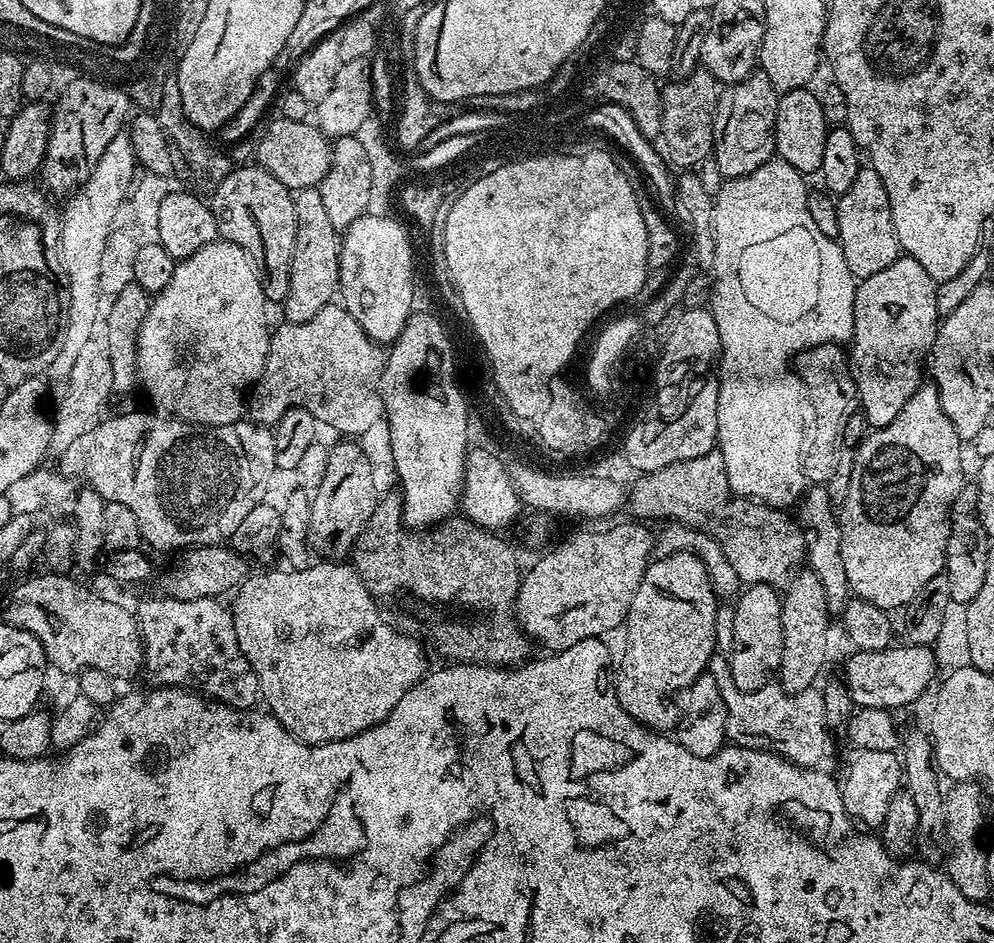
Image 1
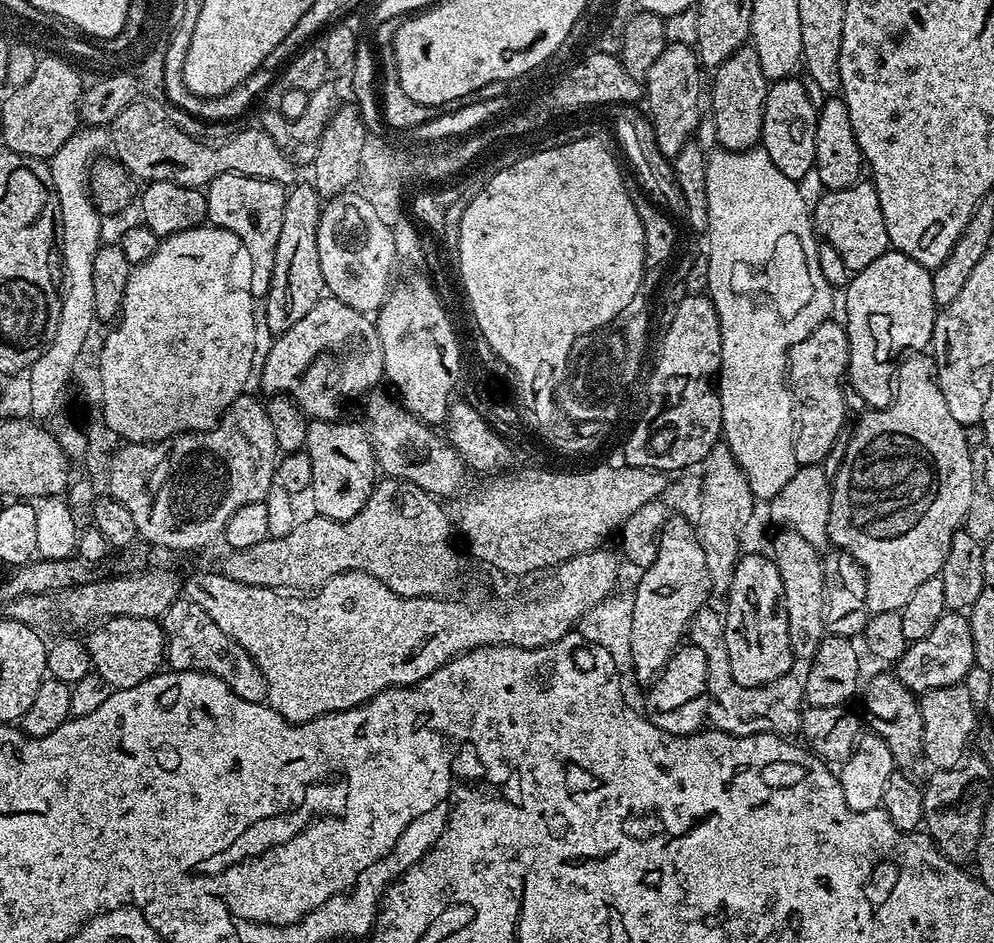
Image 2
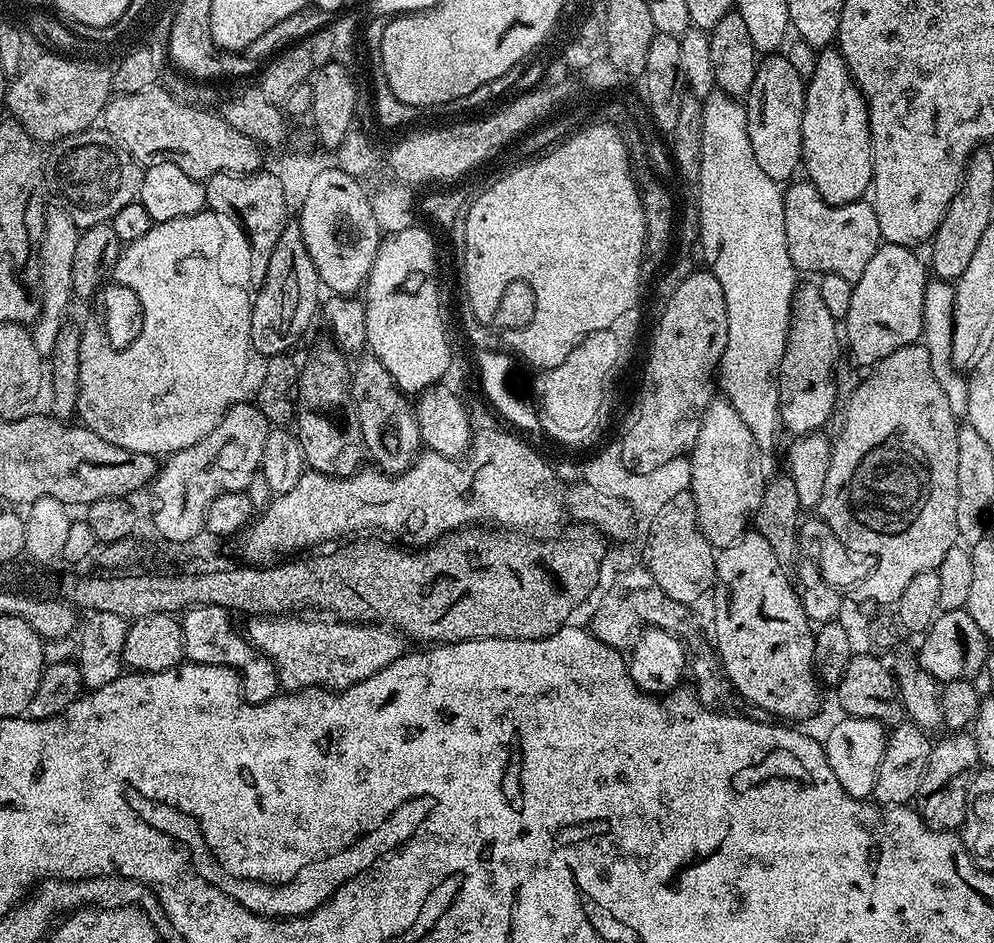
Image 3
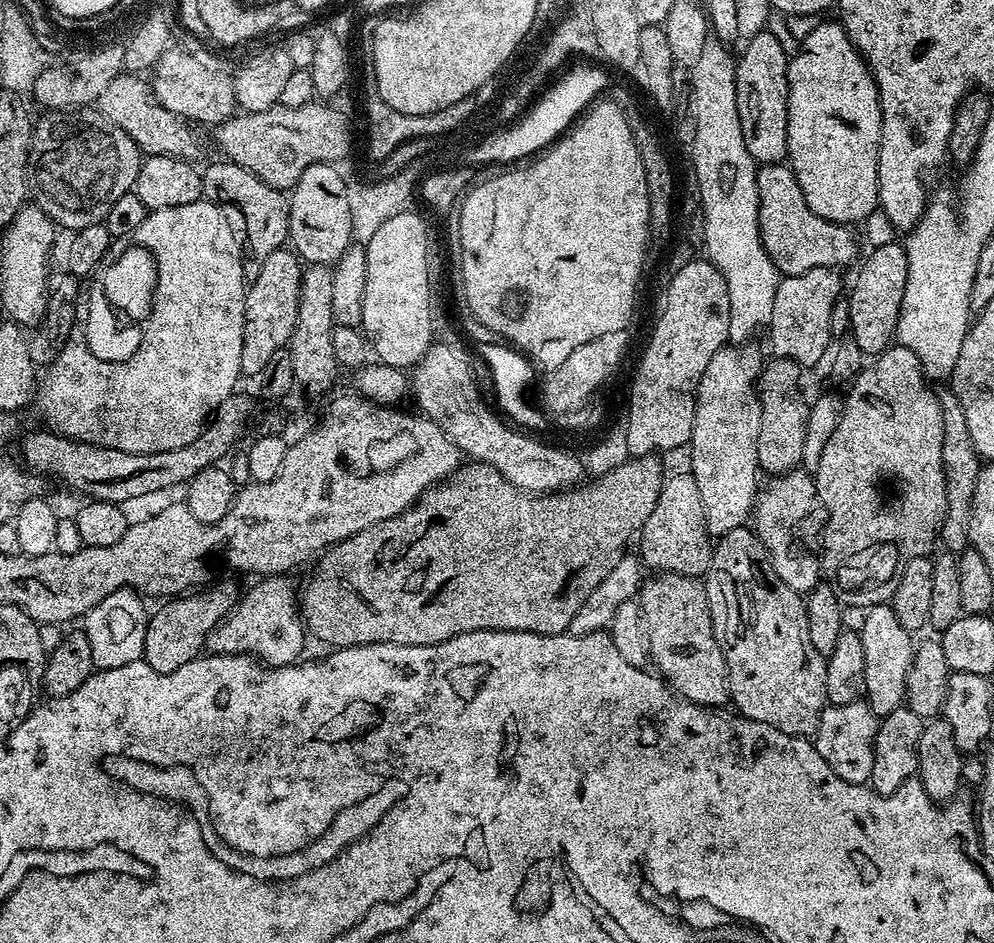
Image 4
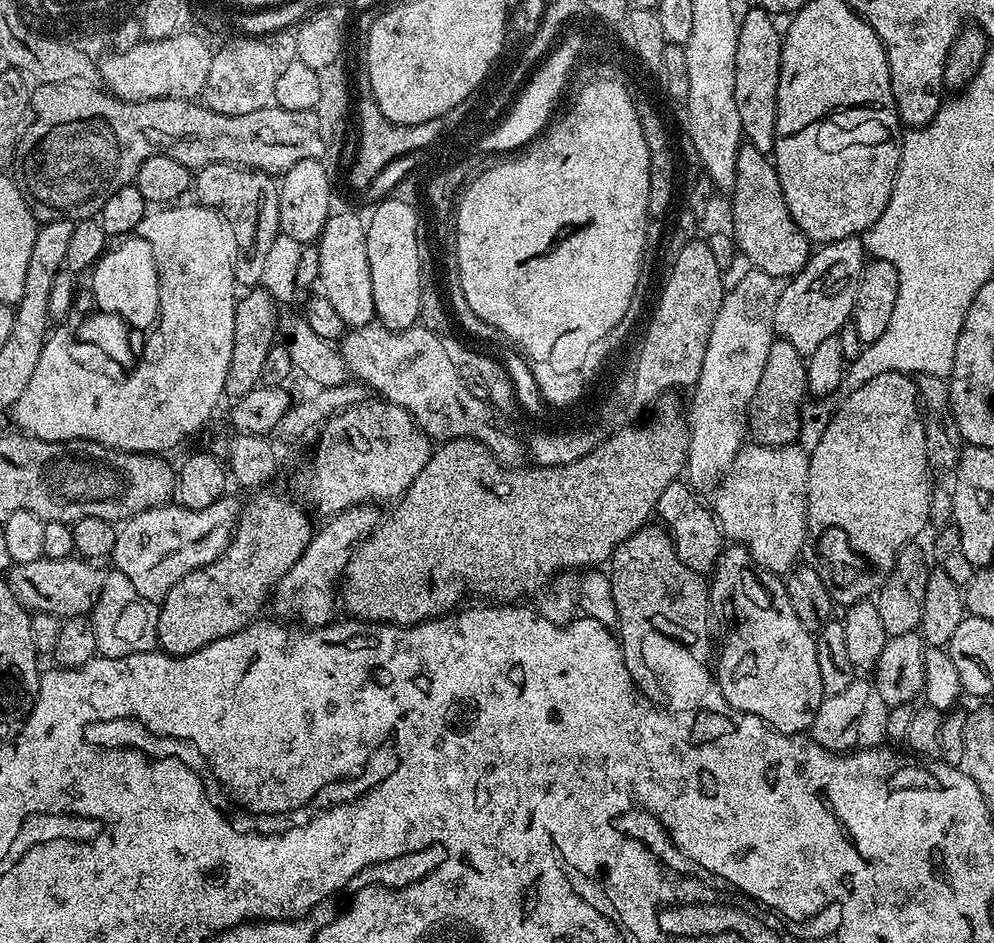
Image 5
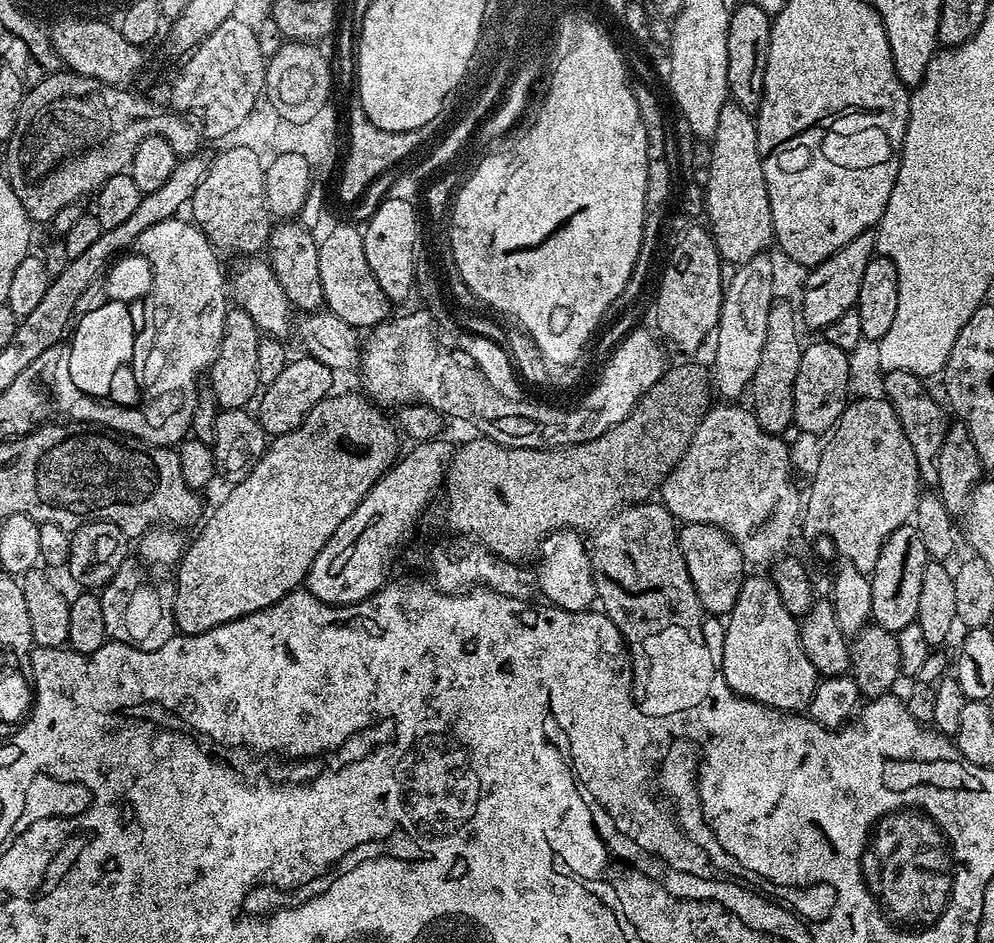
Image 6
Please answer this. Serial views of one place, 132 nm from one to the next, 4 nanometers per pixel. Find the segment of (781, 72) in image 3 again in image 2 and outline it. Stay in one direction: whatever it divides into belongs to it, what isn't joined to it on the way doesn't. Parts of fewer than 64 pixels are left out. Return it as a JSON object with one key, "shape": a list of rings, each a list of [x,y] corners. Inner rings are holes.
{"shape":[[[796,79],[774,80],[769,83],[760,144],[766,150],[766,154],[770,154],[770,162],[774,162],[774,166],[778,166],[778,170],[782,170],[786,178],[800,182],[807,172],[811,173],[816,167],[818,108],[815,103],[812,105],[812,96],[804,89],[805,81]]]}

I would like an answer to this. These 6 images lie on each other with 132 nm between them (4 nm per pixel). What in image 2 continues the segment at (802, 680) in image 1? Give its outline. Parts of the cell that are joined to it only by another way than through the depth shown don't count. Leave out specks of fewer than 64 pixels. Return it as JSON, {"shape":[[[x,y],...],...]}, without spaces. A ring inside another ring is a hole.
{"shape":[[[780,528],[772,540],[770,558],[774,566],[778,566],[778,575],[782,577],[782,594],[784,595],[784,617],[790,634],[792,655],[797,661],[811,661],[826,635],[822,622],[822,606],[824,605],[824,561],[821,553],[802,534],[794,534],[794,530]]]}

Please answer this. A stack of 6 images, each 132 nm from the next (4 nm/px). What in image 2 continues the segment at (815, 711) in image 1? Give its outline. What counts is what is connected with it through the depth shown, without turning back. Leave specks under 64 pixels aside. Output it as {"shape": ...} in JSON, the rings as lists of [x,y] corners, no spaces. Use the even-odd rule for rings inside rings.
{"shape":[[[712,606],[697,610],[686,629],[686,636],[706,654],[707,695],[712,696],[713,702],[716,703],[716,708],[708,712],[708,720],[715,731],[735,736],[764,736],[765,733],[772,732],[785,738],[791,737],[791,732],[800,732],[801,713],[806,701],[804,681],[799,675],[796,677],[796,674],[789,674],[759,688],[734,682],[734,674],[730,670],[730,654],[726,650],[724,618],[719,611],[716,613]]]}

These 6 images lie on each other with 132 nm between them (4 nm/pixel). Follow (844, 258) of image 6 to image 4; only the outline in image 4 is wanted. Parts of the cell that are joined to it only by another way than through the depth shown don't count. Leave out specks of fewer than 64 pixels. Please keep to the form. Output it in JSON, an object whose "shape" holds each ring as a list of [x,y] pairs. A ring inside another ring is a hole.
{"shape":[[[815,268],[806,270],[806,274],[801,276],[786,276],[781,279],[774,294],[774,310],[766,325],[773,357],[807,366],[816,364],[829,355],[830,345],[834,340],[831,334],[831,311],[834,310],[836,300],[842,296],[840,276],[841,273],[834,268]]]}

